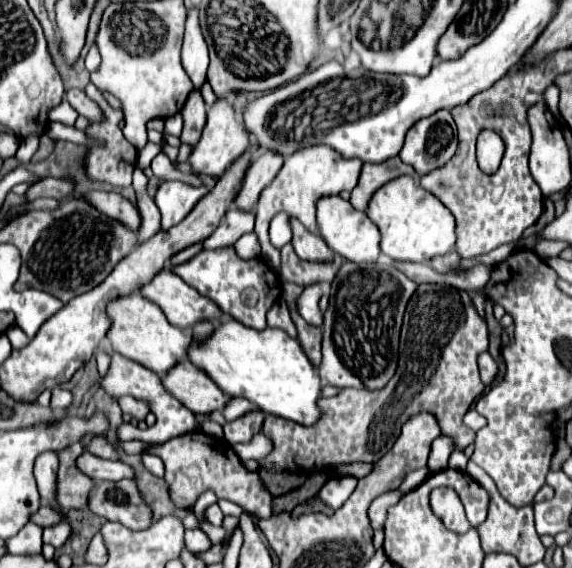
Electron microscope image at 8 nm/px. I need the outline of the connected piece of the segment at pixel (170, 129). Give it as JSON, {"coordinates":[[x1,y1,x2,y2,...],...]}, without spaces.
{"coordinates":[[177,113,165,119,165,127,163,131,163,142,165,143,165,134,180,137,183,128,183,119,181,113]]}

